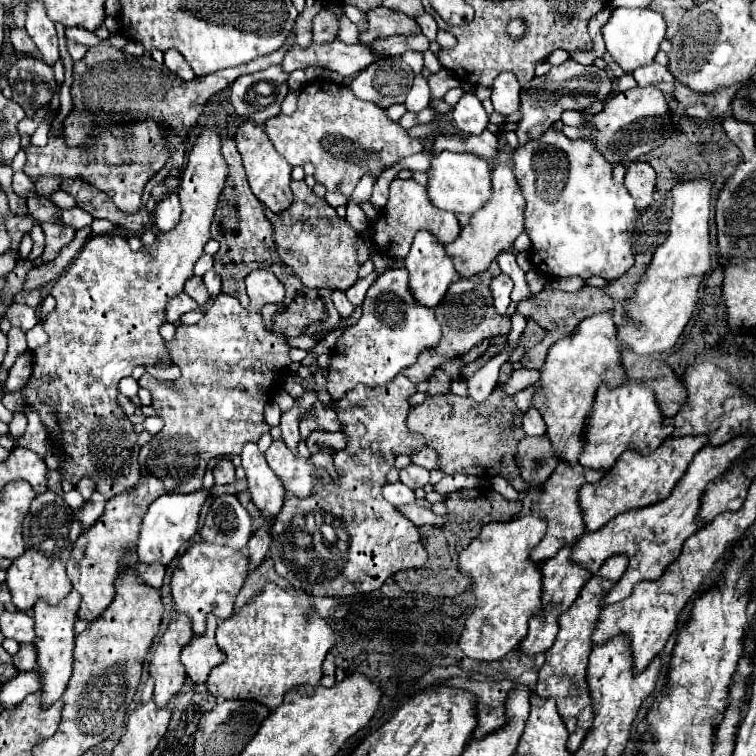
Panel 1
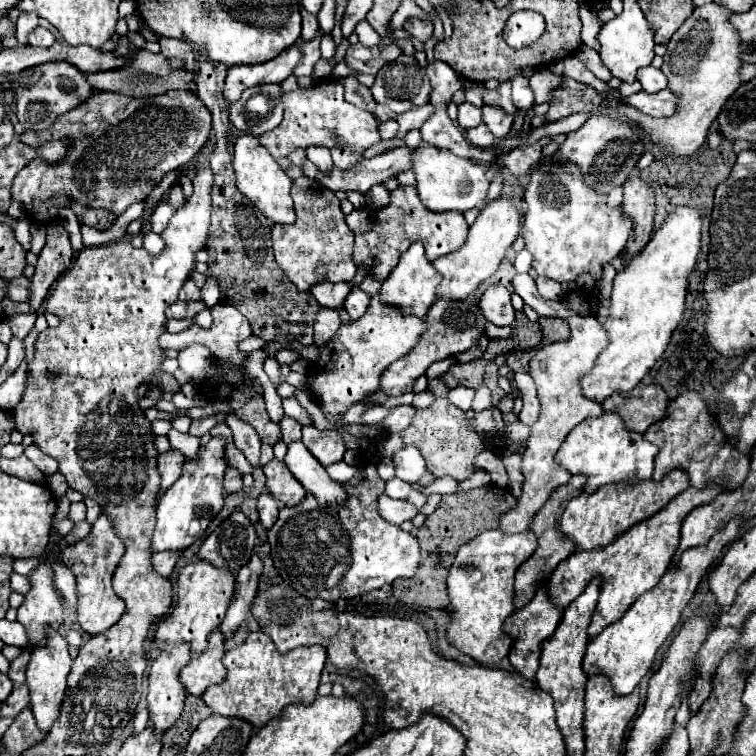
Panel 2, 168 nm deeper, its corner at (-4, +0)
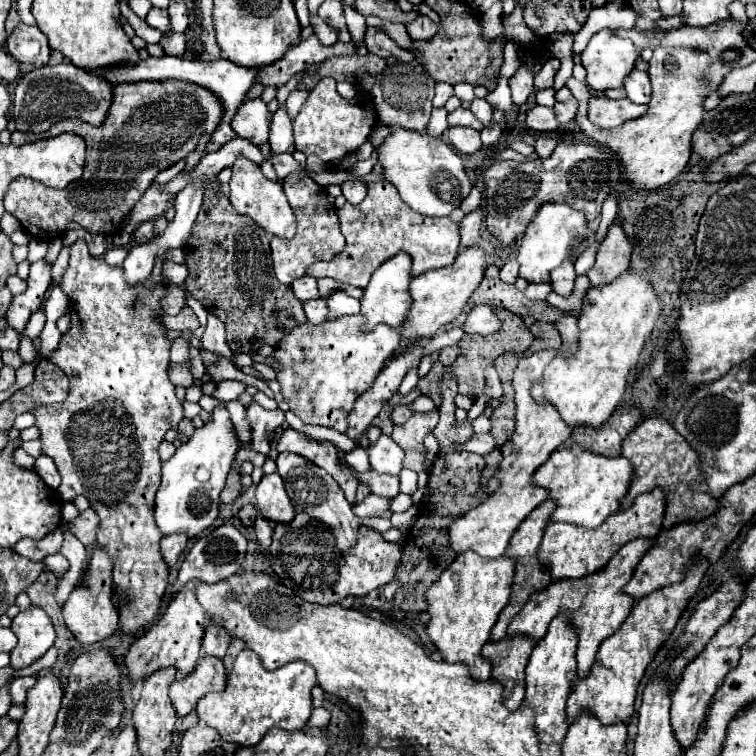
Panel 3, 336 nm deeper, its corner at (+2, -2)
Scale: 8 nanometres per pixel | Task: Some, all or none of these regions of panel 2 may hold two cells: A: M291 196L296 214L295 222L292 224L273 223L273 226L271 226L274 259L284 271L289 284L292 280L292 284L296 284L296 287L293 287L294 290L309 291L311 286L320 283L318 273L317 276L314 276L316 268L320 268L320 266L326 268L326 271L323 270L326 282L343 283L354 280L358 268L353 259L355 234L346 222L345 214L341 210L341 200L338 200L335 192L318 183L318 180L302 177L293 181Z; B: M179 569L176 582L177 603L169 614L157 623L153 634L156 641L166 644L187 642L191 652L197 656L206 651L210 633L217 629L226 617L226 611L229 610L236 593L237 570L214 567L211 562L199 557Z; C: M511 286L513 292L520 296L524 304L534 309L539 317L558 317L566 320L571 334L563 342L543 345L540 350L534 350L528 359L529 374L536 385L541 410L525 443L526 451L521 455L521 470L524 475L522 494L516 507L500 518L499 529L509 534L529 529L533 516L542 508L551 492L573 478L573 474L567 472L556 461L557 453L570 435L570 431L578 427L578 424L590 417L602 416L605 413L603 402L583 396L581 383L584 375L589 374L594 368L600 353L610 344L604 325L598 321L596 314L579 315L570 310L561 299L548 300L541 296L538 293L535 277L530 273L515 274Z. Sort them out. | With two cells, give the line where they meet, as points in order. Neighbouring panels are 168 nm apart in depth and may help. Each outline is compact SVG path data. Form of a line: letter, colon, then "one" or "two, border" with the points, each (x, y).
A: one
B: one
C: one

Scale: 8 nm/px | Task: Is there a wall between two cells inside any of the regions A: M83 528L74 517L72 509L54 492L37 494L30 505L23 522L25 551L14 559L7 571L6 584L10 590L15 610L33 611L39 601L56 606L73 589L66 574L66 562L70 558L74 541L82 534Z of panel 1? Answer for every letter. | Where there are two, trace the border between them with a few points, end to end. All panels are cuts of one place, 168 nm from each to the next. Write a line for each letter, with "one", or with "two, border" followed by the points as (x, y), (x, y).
A: one

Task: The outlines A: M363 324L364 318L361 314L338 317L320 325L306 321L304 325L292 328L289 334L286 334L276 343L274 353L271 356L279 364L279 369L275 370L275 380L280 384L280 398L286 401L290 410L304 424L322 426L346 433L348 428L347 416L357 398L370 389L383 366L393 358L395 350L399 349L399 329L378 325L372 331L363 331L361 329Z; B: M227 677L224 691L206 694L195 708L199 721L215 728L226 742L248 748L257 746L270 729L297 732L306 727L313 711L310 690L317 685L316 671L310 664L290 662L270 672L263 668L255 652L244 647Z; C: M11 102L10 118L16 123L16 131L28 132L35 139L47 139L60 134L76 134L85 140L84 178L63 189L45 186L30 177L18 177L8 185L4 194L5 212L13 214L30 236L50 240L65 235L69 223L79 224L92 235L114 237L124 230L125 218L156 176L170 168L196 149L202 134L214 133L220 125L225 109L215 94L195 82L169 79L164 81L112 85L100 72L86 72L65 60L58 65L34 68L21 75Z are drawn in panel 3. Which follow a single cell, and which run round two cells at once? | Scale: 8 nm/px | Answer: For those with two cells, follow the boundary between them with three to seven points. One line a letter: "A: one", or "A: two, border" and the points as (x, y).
A: one
B: one
C: two, border (113, 85), (107, 114), (98, 126), (77, 117), (64, 117), (35, 136)

